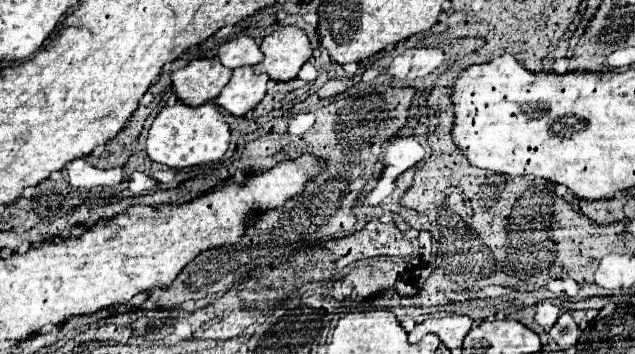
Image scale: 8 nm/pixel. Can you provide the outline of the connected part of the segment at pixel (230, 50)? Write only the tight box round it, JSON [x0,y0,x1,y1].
[218,36,264,70]

